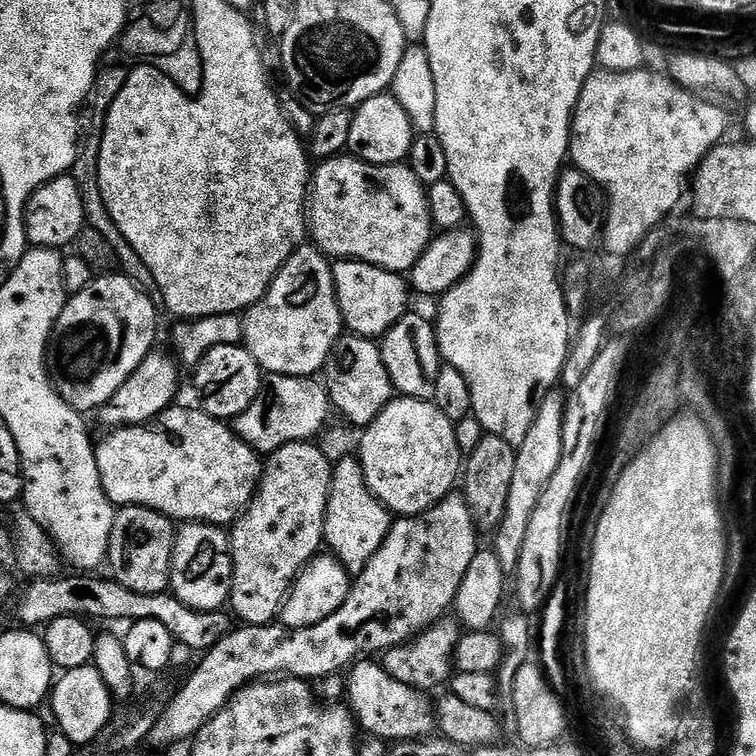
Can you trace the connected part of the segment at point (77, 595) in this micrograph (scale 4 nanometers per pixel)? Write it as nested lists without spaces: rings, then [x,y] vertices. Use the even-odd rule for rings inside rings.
[[[72,574],[76,576],[60,576],[55,578],[36,578],[31,581],[29,588],[25,590],[24,597],[20,600],[20,605],[16,608],[16,616],[21,620],[24,626],[43,626],[48,624],[54,618],[59,616],[79,616],[81,618],[93,618],[97,616],[100,620],[126,620],[133,622],[140,619],[153,619],[162,622],[177,641],[180,640],[188,648],[200,648],[204,650],[213,643],[212,619],[213,617],[206,612],[194,612],[187,608],[182,601],[177,600],[175,596],[167,591],[152,594],[135,593],[134,590],[128,590],[125,586],[117,584],[112,578],[103,580],[100,574]]]

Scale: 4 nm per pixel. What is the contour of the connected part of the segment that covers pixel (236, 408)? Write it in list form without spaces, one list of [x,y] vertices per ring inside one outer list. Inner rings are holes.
[[[215,344],[210,351],[205,352],[195,361],[192,372],[192,388],[196,391],[198,407],[206,414],[225,422],[231,421],[254,398],[260,388],[262,369],[248,349],[240,344]]]

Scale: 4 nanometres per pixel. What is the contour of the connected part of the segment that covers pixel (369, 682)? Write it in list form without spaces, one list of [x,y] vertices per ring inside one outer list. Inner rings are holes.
[[[360,658],[351,665],[348,676],[348,700],[347,707],[352,709],[352,715],[359,727],[366,730],[369,737],[379,737],[385,742],[413,740],[433,735],[436,728],[434,704],[431,699],[427,700],[425,693],[419,688],[411,688],[402,682],[398,682],[385,670],[383,663],[376,664],[372,658]]]

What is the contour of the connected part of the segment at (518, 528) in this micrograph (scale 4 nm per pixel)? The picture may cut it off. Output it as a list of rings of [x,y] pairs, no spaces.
[[[556,390],[549,391],[539,401],[536,417],[530,426],[529,433],[526,434],[523,442],[517,445],[514,476],[511,478],[510,492],[507,494],[507,508],[497,527],[496,534],[498,536],[496,545],[494,545],[496,557],[498,557],[501,566],[506,572],[515,569],[516,563],[518,563],[522,538],[526,534],[526,526],[528,526],[528,520],[530,520],[535,508],[537,497],[541,495],[546,484],[556,472],[556,468],[558,468],[562,452],[561,430],[564,403],[565,397],[563,395],[559,396]]]

